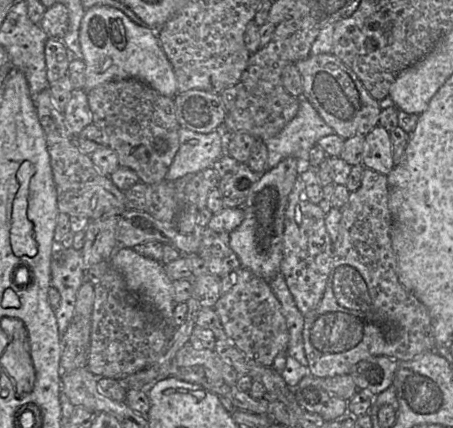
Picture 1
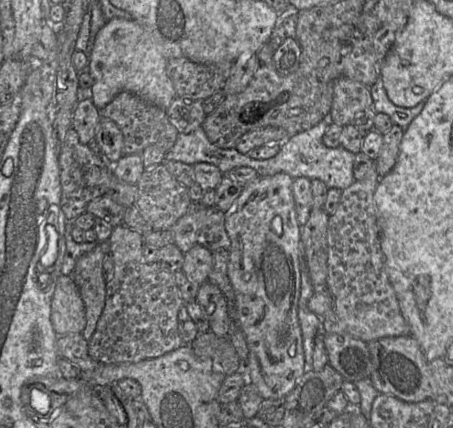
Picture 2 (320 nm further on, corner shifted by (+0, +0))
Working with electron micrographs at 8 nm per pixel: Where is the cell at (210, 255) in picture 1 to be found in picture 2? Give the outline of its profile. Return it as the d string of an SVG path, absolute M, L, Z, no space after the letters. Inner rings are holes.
M201 202L193 203L188 211L170 228L174 244L183 252L188 252L195 245L202 245L211 252L220 248L229 250L231 241L225 229L226 213L217 206L205 206Z

